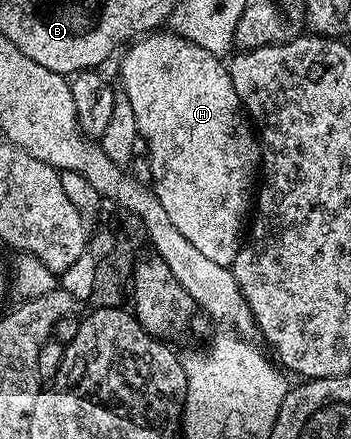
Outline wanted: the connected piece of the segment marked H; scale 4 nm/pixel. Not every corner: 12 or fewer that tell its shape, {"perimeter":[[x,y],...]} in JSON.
{"perimeter":[[134,39],[122,89],[175,230],[230,267],[261,141],[222,57]]}

